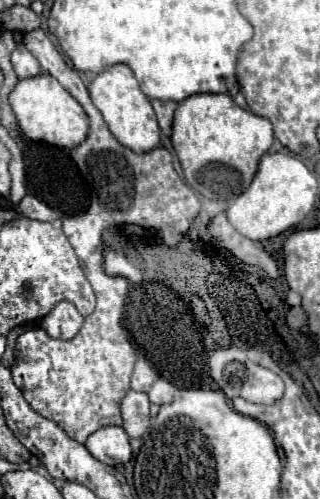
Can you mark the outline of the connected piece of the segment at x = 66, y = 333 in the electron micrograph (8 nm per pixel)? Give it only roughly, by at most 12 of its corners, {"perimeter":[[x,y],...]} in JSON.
{"perimeter":[[63,300],[41,320],[49,336],[69,340],[83,316]]}

